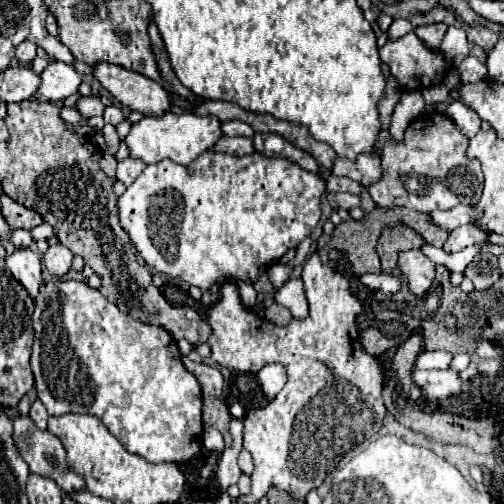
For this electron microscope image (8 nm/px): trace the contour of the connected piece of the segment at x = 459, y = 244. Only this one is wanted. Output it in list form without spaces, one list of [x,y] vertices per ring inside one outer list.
[[[465,224],[465,226],[461,226],[449,234],[443,248],[445,248],[445,252],[459,252],[459,250],[473,246],[479,240],[487,240],[487,238],[489,236],[483,230],[479,230],[475,224]]]

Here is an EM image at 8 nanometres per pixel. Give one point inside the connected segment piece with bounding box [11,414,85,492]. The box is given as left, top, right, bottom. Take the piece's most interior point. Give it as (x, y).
(43, 452)

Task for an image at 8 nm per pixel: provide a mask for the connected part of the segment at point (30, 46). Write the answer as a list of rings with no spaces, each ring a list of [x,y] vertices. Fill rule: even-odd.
[[[23,40],[19,46],[17,46],[17,50],[15,50],[15,56],[17,56],[17,60],[19,62],[23,62],[23,64],[27,64],[27,62],[31,62],[37,54],[35,54],[35,44],[33,42],[29,42],[29,40]]]

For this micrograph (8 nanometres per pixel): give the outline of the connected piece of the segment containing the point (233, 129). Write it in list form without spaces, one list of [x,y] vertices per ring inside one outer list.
[[[231,120],[231,122],[223,122],[221,124],[221,132],[225,136],[247,136],[247,138],[253,138],[253,128],[241,120]]]

